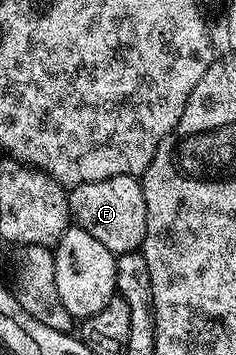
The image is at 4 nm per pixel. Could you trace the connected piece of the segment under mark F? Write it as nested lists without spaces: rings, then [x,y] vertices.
[[[116,176],[99,182],[87,182],[86,184],[80,184],[78,188],[68,189],[67,195],[72,223],[78,228],[87,230],[87,234],[91,234],[91,238],[103,242],[103,246],[107,246],[107,250],[111,250],[114,256],[122,256],[140,249],[141,243],[145,241],[145,235],[147,234],[147,202],[143,198],[141,181],[138,177]]]

